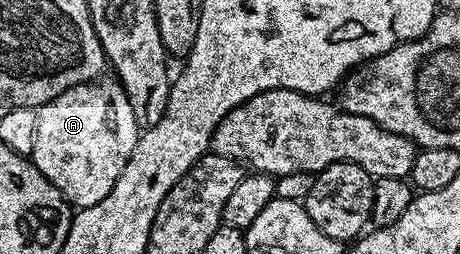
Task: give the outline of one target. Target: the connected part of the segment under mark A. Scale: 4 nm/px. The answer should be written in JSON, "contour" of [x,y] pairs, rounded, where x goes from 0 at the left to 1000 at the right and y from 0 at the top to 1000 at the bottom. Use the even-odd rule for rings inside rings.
{"contour":[[[254,311],[230,315],[157,343],[80,425],[74,654],[170,823],[217,799],[252,736],[252,705],[261,705],[261,673],[300,559],[304,496],[270,343]]]}

